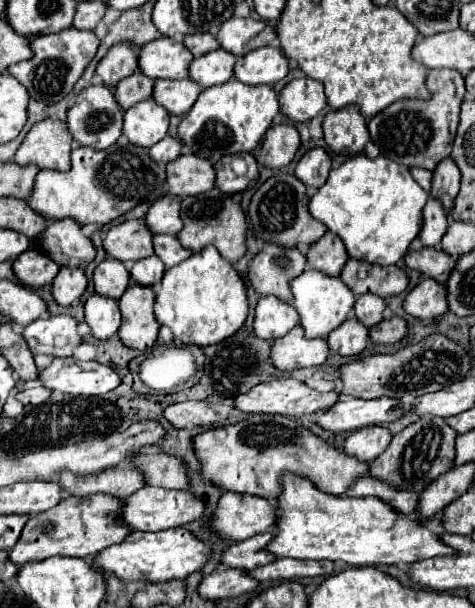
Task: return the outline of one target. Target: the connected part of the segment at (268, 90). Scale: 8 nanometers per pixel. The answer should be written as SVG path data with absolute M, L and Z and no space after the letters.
M235 78L225 84L203 88L193 108L177 126L179 140L193 150L193 154L217 162L217 158L251 152L271 126L271 120L279 114L279 100L271 86L247 86Z

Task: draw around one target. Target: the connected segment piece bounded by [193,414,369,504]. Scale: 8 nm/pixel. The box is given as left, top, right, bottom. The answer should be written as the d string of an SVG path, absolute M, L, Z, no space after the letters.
M251 414L243 422L207 430L195 436L195 452L203 462L205 480L225 490L253 494L275 504L283 490L283 470L307 476L319 490L343 496L349 486L369 470L367 462L359 462L315 436L309 428L287 416Z

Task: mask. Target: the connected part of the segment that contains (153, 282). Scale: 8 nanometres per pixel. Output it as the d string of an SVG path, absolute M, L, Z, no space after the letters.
M149 256L145 260L139 260L131 268L131 280L141 286L157 286L161 280L161 274L165 272L165 266L159 262L157 256Z

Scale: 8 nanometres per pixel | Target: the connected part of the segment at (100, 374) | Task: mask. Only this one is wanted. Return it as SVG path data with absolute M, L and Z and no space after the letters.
M53 358L53 362L39 372L39 382L49 390L59 390L71 396L101 396L111 392L121 384L121 378L109 368L99 362L81 362L75 358Z

